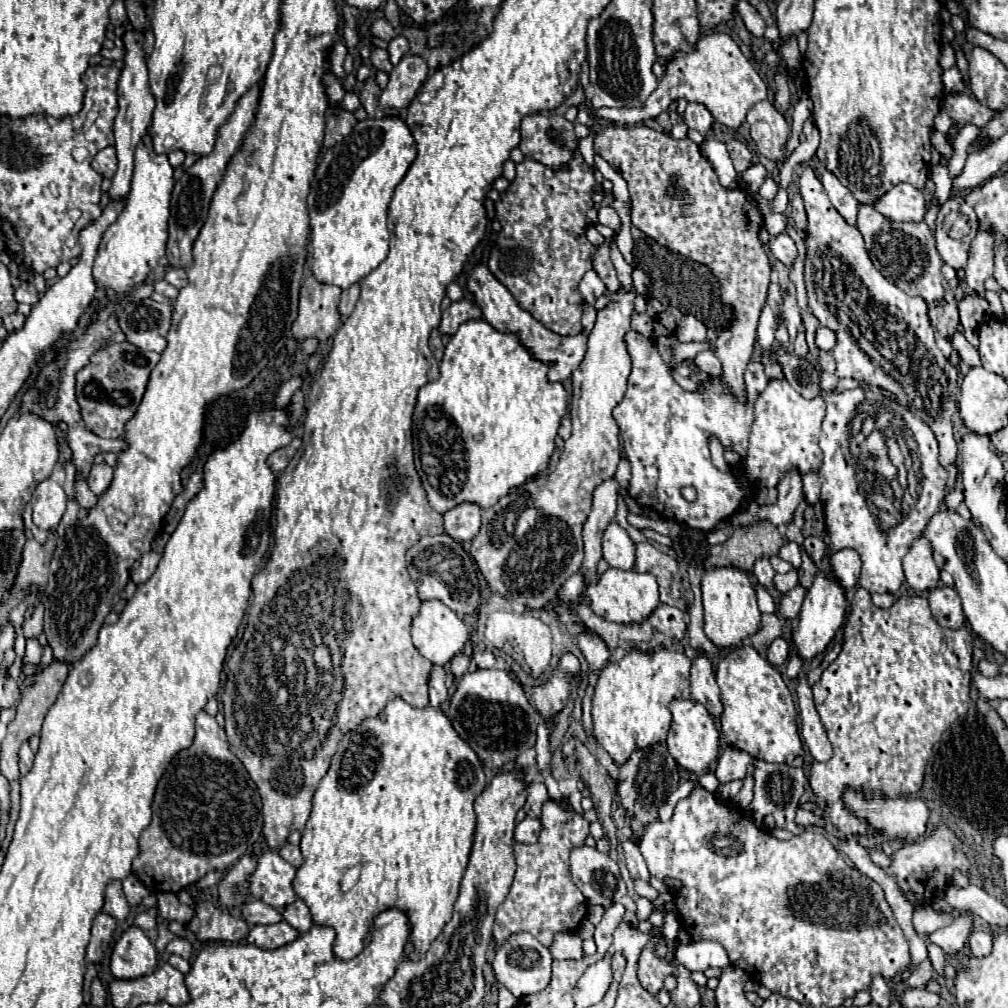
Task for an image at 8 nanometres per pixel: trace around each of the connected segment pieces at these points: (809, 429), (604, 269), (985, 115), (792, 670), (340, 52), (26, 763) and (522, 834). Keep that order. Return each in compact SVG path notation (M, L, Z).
M775 379L755 401L755 423L749 437L749 451L745 467L749 469L749 479L763 487L775 487L783 473L797 467L801 473L817 471L821 465L819 433L821 421L825 417L823 397L811 401L803 399L785 379Z
M605 239L603 245L597 245L595 247L593 269L603 279L603 283L607 285L607 291L609 293L615 293L621 287L621 283L617 279L617 271L615 271L613 263L611 263L611 245L609 245L609 239Z
M955 93L945 97L943 109L951 115L951 119L957 123L959 129L965 125L977 125L979 129L985 127L993 117L997 117L1001 111L993 111L985 105L981 105L975 97L969 97L965 93Z
M793 653L787 663L787 677L799 677L801 669L803 669L803 659L799 657L799 653Z
M335 43L333 45L333 49L331 49L331 53L329 53L329 63L331 63L331 71L333 71L333 75L337 75L341 81L345 79L345 71L343 71L343 59L345 59L345 55L347 55L347 49L345 49L345 45L343 43Z
M25 741L25 745L21 745L21 749L19 749L19 771L21 771L21 775L29 773L31 765L33 765L33 751L31 751L29 743Z
M525 817L515 827L515 841L519 841L519 843L535 843L539 839L539 831L541 831L541 821Z

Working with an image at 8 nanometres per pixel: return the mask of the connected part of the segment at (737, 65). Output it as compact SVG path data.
M713 31L707 35L701 35L691 51L677 51L669 61L663 79L659 81L659 87L649 95L645 101L645 109L599 109L595 111L595 117L605 117L615 123L635 125L643 119L657 117L663 113L671 101L685 97L687 101L703 103L715 121L729 129L737 129L749 111L749 107L761 99L767 97L767 87L763 79L757 75L757 71L751 67L747 57L741 53L739 45L733 41L731 35L723 31Z

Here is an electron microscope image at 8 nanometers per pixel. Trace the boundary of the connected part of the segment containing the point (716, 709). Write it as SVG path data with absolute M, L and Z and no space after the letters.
M703 651L697 653L691 665L691 699L705 705L713 717L719 717L723 711L711 661Z

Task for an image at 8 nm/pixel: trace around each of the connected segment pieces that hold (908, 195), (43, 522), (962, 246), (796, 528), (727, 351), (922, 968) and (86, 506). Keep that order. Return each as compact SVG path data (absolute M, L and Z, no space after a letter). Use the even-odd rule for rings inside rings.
M897 183L889 193L873 201L873 209L891 221L921 221L927 209L925 195L909 183Z
M45 479L37 485L31 505L33 505L33 523L39 529L51 531L59 525L59 521L65 513L67 497L65 497L61 485L57 485L51 479Z
M949 199L941 205L937 215L937 251L943 261L955 269L965 267L969 245L977 233L977 215L973 209L961 199Z
M803 499L803 501L801 501L801 505L797 507L797 511L793 513L793 521L791 521L789 525L785 525L785 527L787 527L787 531L785 531L787 539L789 539L789 541L795 541L799 547L801 547L801 543L803 543L801 527L803 527L803 511L805 511L807 507L809 507L809 503Z
M605 125L595 133L595 153L601 155L627 181L631 197L631 223L647 237L709 267L719 285L719 301L731 309L733 317L717 335L715 355L723 363L723 381L745 399L743 371L755 349L755 329L765 307L771 265L767 249L759 241L763 215L747 193L741 173L753 165L751 149L739 141L727 141L731 161L735 161L735 185L721 187L715 167L701 155L691 139L673 139L657 129L635 125Z
M925 959L925 961L911 973L907 985L909 985L909 987L925 987L925 983L927 983L931 977L933 977L933 967L931 967L931 961Z
M83 479L75 481L75 497L77 497L83 513L87 513L89 509L93 509L93 505L97 505L97 497L91 493L91 489L87 487L87 483Z

